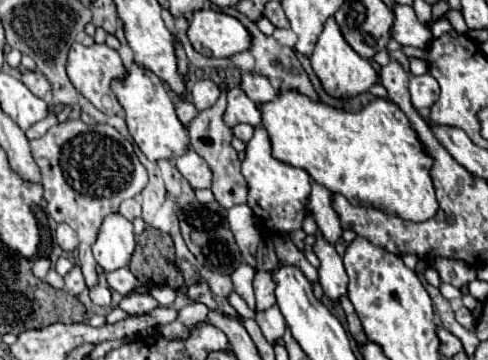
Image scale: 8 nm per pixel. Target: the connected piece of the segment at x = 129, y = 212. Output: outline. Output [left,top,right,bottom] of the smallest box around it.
[119,200,141,222]

